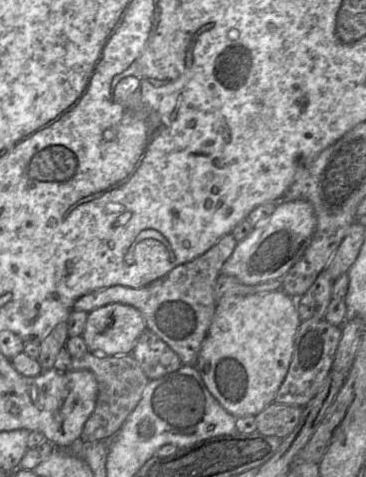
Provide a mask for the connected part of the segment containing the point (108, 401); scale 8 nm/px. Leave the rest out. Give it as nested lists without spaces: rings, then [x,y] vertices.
[[[89,351],[81,357],[72,357],[72,368],[91,371],[98,384],[96,406],[83,427],[80,439],[90,442],[113,438],[140,402],[150,379],[131,354],[106,356]]]

